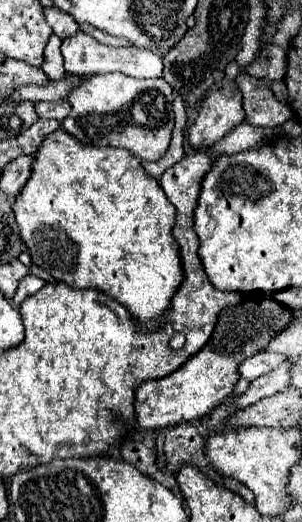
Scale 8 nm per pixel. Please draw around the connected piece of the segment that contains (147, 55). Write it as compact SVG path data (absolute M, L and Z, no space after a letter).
M78 32L76 36L70 36L62 42L62 56L64 56L64 68L66 74L80 74L80 76L92 76L92 74L108 74L108 72L124 72L134 78L158 78L162 76L162 58L154 54L152 50L136 48L136 46L104 46L92 36Z

